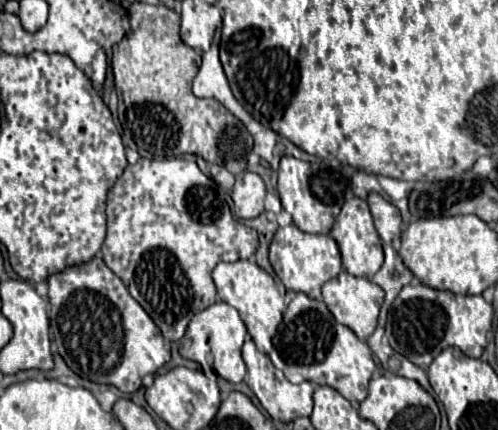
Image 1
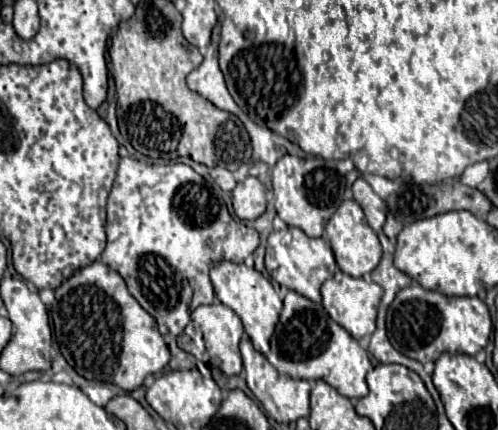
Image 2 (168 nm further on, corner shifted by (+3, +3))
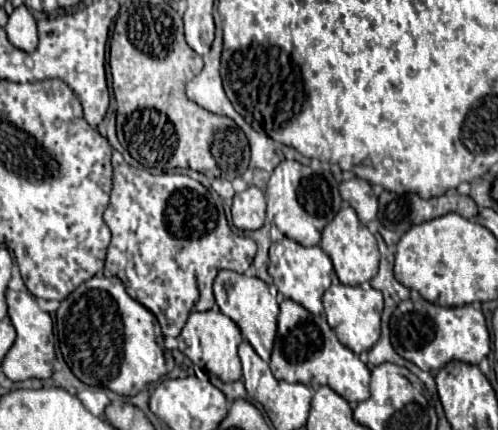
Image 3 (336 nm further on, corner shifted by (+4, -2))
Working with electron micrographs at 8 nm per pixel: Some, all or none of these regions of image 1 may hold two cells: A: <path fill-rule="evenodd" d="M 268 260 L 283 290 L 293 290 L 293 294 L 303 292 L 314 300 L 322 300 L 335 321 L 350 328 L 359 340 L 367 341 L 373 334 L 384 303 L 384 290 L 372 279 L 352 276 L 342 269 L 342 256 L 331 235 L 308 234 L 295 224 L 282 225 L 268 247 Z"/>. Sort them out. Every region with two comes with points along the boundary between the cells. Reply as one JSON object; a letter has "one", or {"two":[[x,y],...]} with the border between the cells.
{"A":{"two":[[342,269],[334,278],[329,279],[321,287],[322,299]]}}

